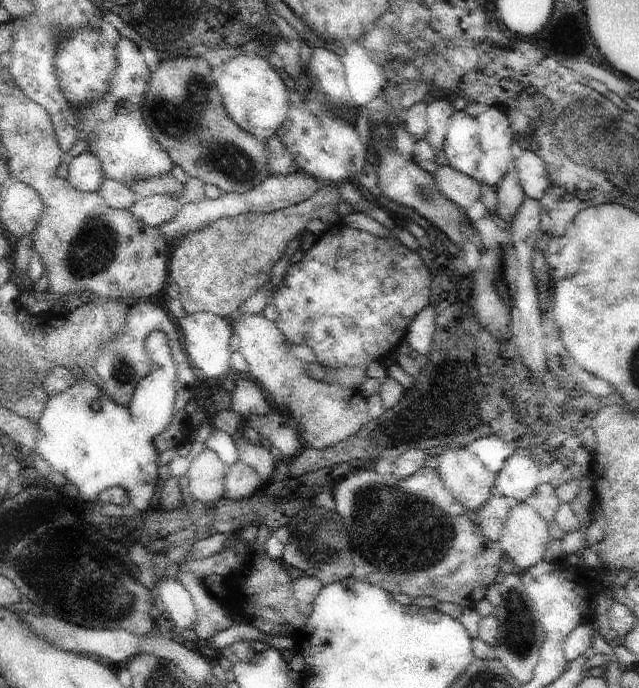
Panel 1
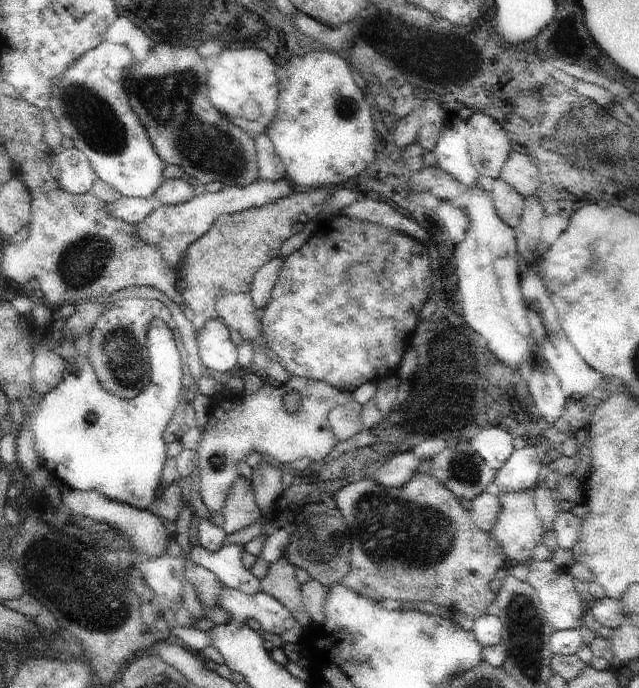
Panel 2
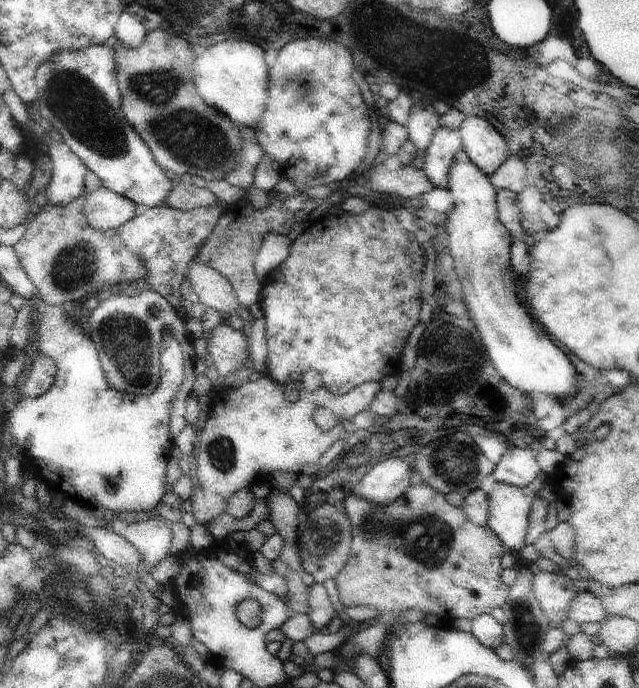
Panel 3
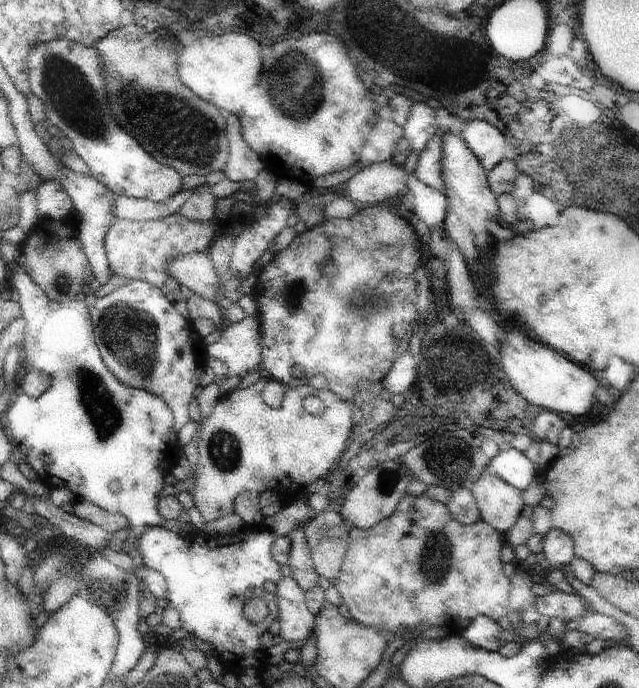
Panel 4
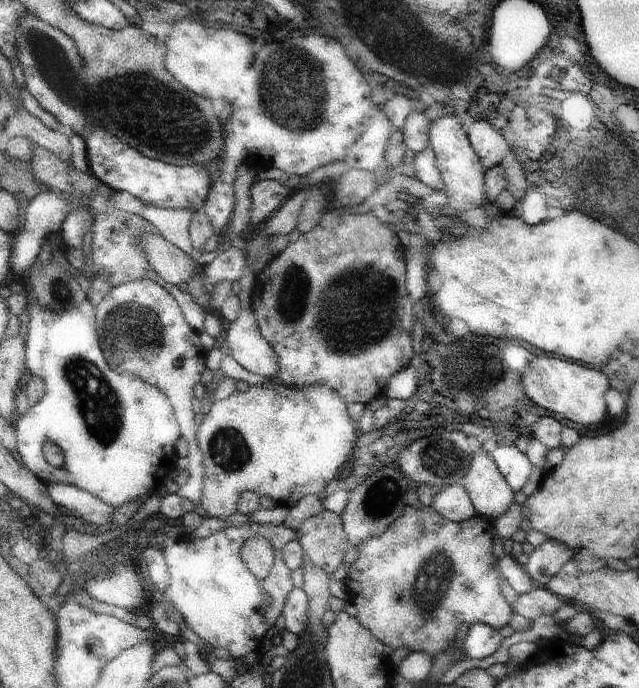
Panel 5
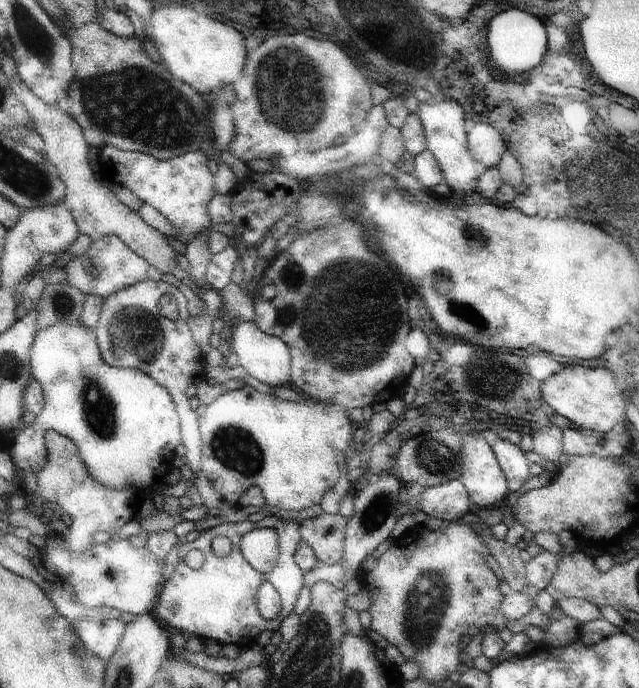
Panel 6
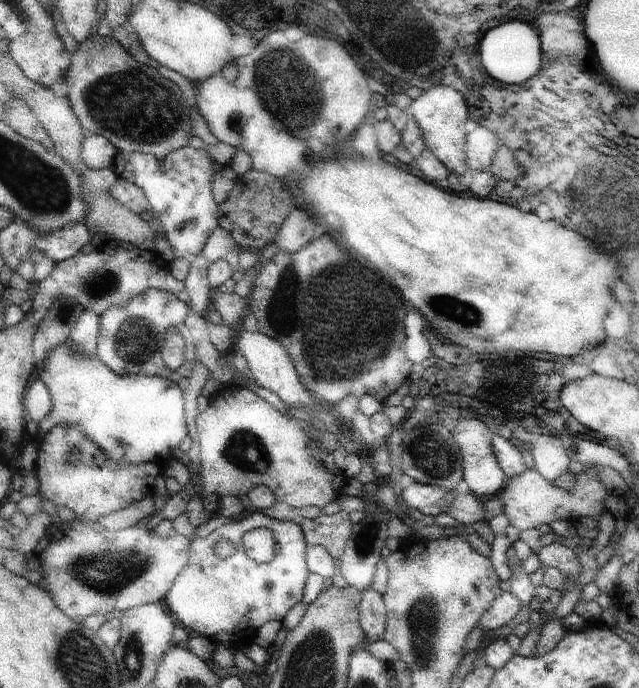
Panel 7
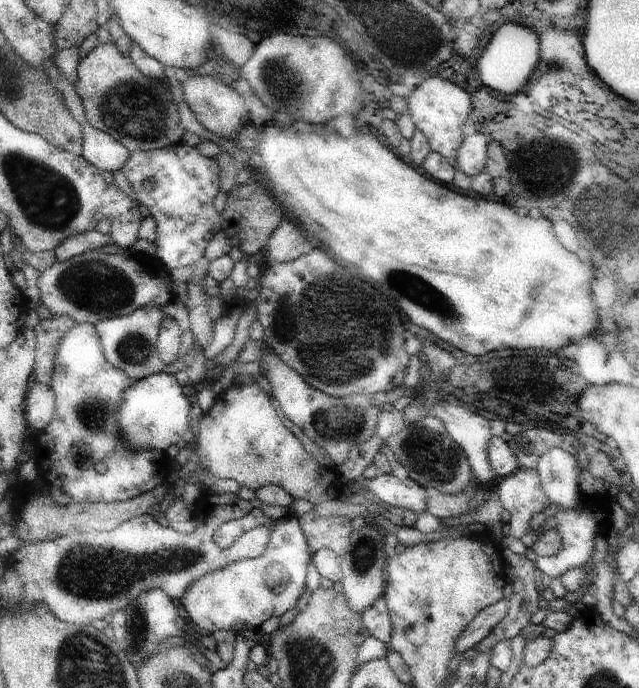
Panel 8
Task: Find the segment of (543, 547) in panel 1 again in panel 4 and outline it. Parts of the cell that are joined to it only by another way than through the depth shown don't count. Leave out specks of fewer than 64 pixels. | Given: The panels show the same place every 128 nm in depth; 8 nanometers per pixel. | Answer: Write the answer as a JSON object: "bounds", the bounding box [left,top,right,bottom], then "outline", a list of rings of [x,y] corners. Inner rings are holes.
{"bounds":[469,470,526,536],"outline":[[[488,470],[469,488],[477,497],[481,521],[494,526],[504,536],[519,522],[526,507],[521,489]]]}

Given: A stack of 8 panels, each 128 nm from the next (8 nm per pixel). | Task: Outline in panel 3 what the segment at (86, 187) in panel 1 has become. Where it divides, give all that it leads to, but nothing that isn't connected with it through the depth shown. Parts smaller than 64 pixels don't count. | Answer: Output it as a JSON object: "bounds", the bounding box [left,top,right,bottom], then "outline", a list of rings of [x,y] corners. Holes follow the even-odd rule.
{"bounds":[45,140,88,205],"outline":[[[63,140],[45,147],[52,162],[52,175],[46,185],[47,202],[66,205],[87,192],[88,166]]]}

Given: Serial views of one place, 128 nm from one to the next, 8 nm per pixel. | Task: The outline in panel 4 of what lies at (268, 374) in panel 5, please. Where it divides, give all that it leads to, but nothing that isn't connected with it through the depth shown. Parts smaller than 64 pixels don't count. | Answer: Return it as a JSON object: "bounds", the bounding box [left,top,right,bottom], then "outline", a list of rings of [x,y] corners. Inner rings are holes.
{"bounds":[206,315,264,384],"outline":[[[258,315],[228,326],[220,333],[220,339],[206,349],[208,356],[220,360],[227,368],[226,373],[215,377],[217,384],[231,376],[262,372],[264,346]]]}

